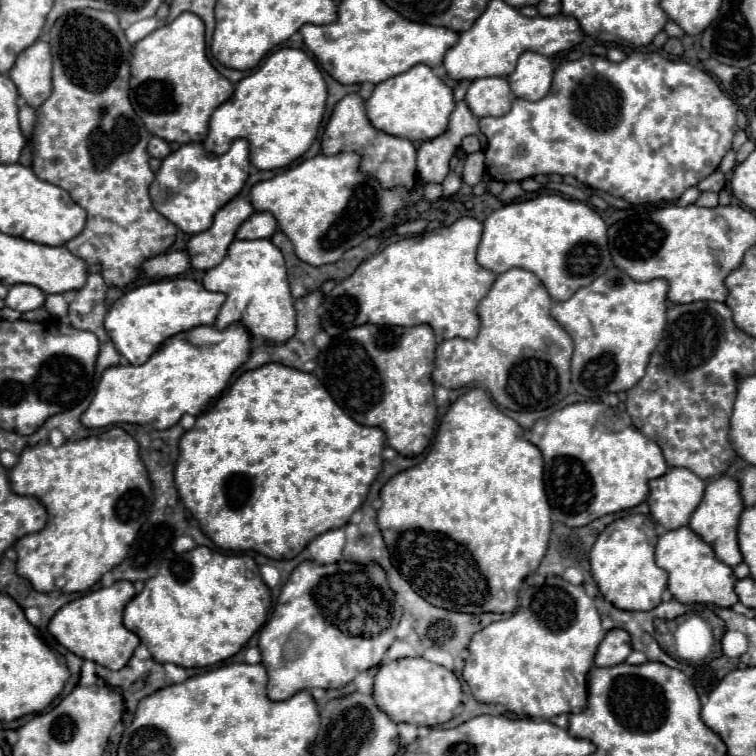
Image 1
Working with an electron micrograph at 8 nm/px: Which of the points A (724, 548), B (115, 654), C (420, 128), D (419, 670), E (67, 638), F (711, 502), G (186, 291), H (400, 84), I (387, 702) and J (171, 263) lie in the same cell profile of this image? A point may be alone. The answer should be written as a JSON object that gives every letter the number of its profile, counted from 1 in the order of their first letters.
{"A":1,"B":2,"C":3,"D":4,"E":2,"F":1,"G":5,"H":3,"I":4,"J":6}

